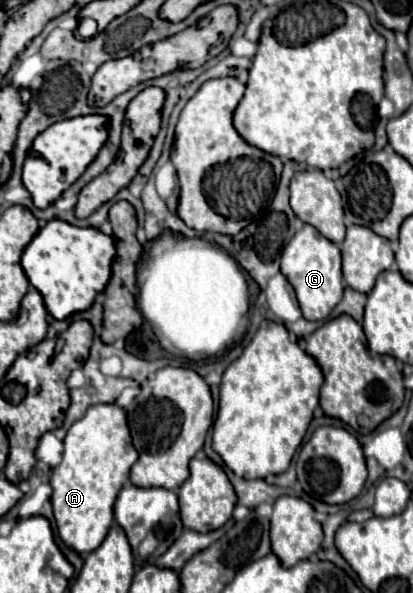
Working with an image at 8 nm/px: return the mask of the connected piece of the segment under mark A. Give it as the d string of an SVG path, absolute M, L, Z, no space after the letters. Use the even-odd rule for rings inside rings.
M98 403L92 405L82 419L78 419L64 437L64 453L60 465L54 467L50 485L54 489L52 493L52 507L54 517L58 525L60 539L80 555L86 555L94 551L106 537L112 521L114 521L114 501L118 497L118 491L128 483L130 467L136 463L138 451L132 445L130 429L128 429L128 417L126 411L116 403Z

